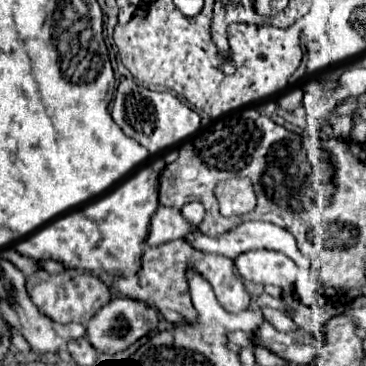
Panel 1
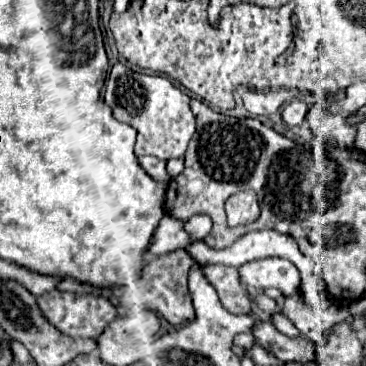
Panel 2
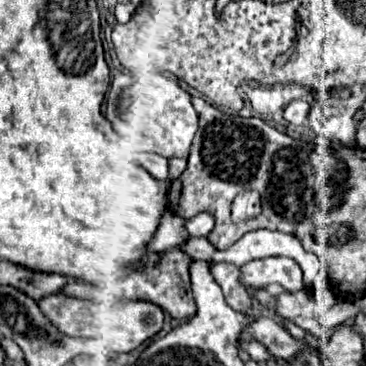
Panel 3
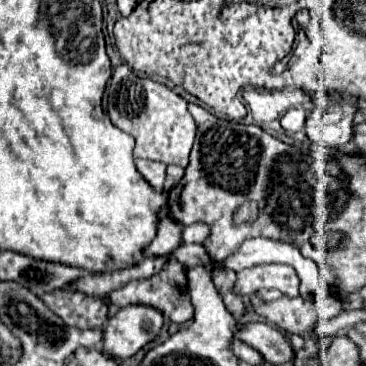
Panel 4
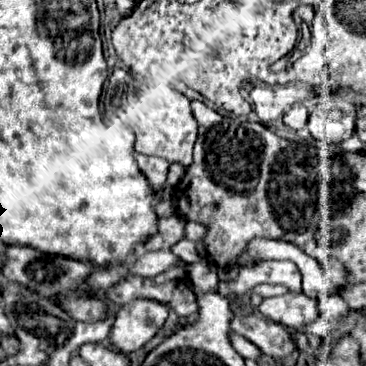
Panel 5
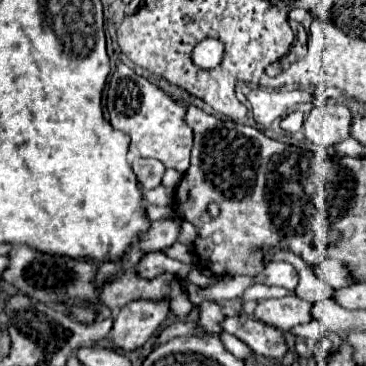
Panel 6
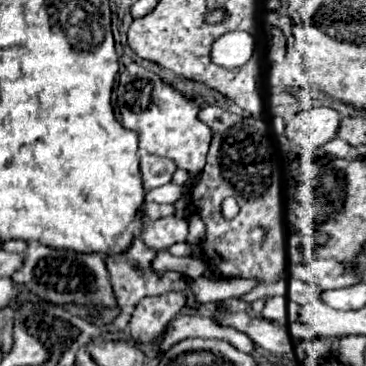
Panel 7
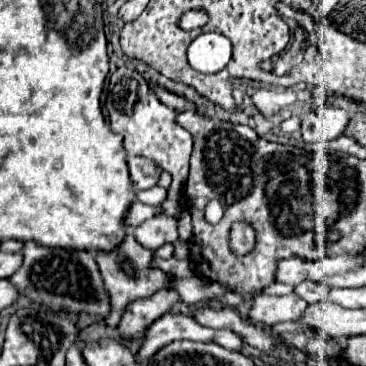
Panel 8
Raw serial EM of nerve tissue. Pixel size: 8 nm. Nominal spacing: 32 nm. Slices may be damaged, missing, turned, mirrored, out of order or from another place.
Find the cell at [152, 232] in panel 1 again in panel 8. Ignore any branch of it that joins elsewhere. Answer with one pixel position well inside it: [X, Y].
[163, 229]

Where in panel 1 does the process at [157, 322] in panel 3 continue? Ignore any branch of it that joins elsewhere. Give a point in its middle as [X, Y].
[122, 321]

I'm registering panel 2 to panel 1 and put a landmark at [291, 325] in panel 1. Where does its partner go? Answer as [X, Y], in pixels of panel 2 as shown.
[293, 329]

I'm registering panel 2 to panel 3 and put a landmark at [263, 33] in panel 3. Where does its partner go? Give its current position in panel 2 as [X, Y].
[260, 35]

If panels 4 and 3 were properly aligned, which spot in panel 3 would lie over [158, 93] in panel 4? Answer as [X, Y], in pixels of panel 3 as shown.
[157, 86]

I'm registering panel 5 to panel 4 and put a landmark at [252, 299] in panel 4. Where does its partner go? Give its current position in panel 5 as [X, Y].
[255, 296]

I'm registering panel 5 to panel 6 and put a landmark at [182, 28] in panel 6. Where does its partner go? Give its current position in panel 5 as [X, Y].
[179, 32]

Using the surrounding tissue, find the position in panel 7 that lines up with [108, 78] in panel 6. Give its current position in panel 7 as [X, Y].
[118, 76]

